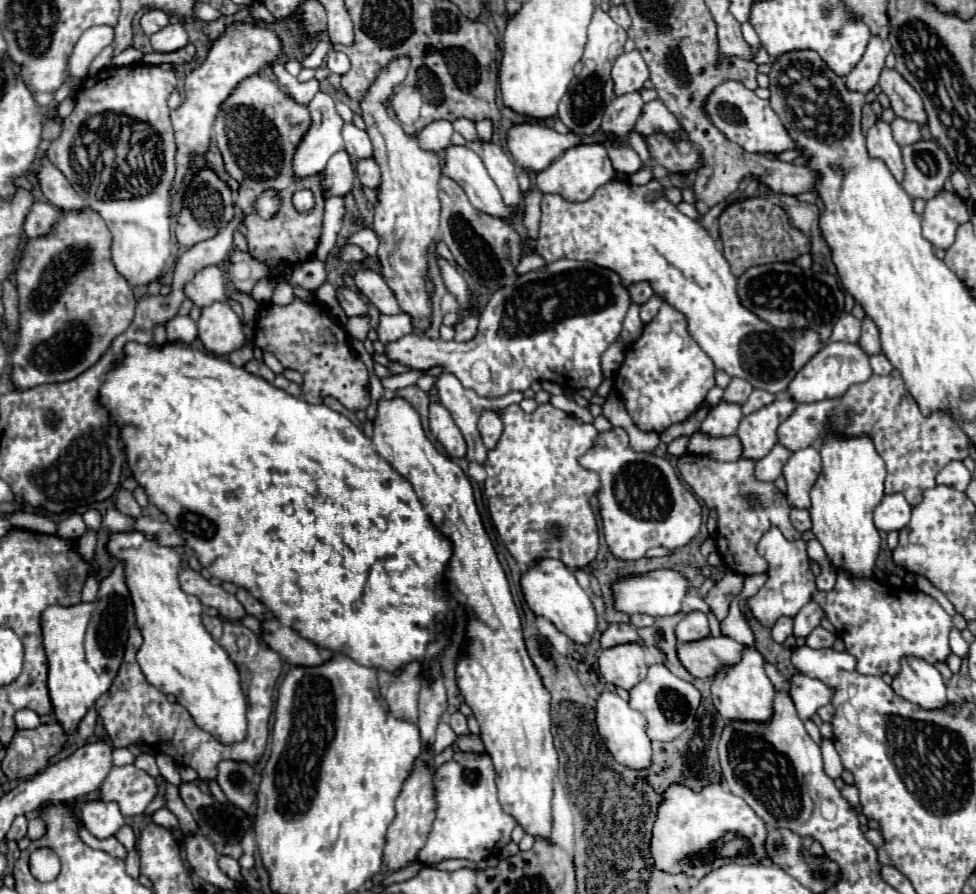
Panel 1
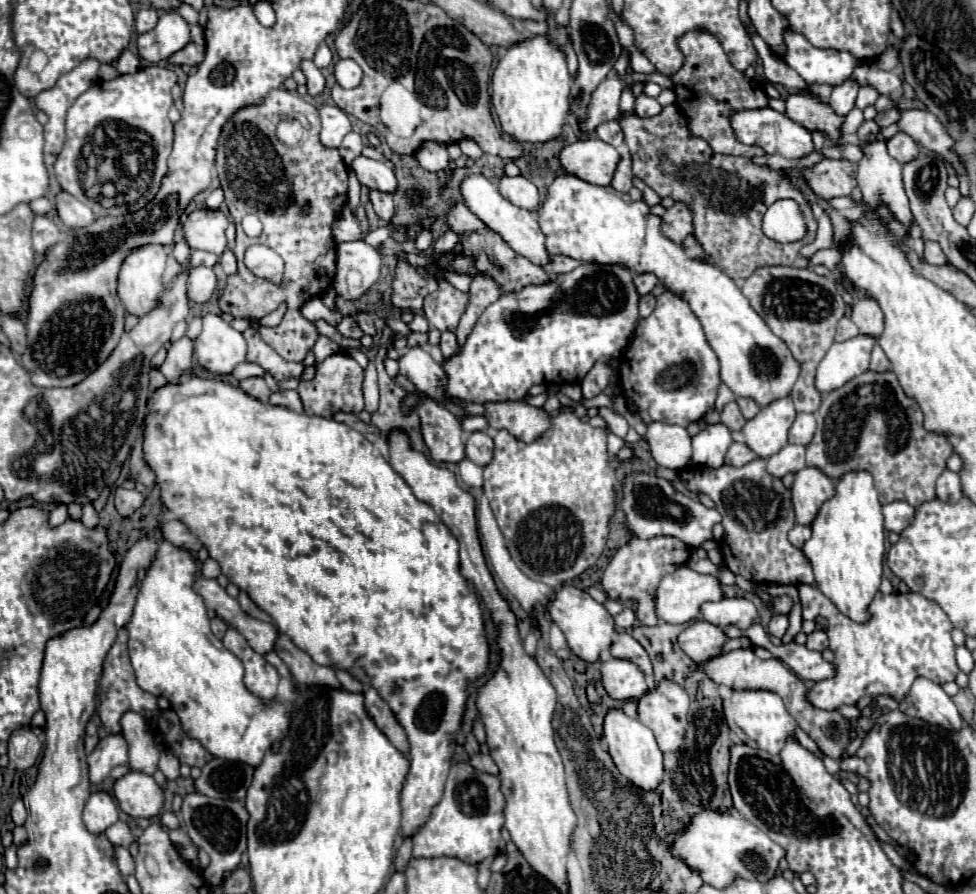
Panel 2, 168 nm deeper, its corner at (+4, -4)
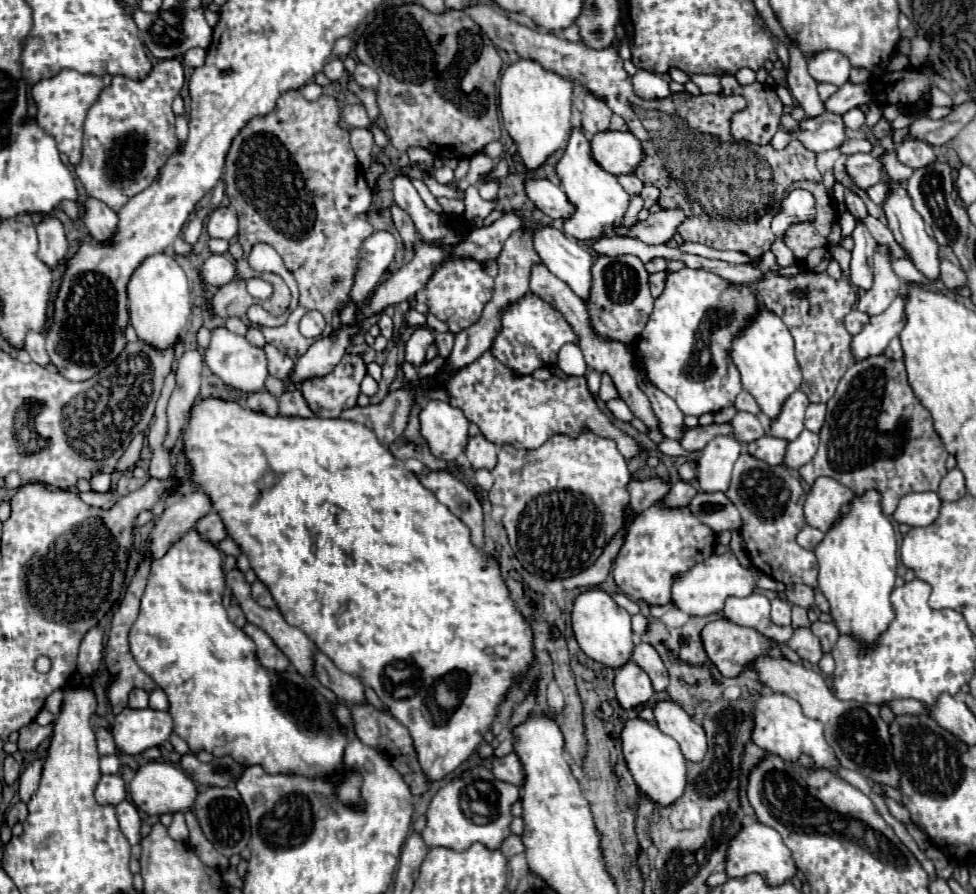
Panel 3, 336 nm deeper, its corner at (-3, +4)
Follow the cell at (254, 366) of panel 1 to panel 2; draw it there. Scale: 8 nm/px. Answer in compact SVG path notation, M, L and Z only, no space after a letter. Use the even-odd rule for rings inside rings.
M247 377L247 379L241 379L239 381L239 387L245 389L245 393L261 399L261 401L267 401L269 395L271 395L271 389L267 387L265 379L263 377Z

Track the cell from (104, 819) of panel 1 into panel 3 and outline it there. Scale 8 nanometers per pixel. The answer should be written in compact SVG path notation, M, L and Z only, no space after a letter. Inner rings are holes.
M102 775L96 787L96 801L100 805L118 805L126 797L126 785L120 775Z

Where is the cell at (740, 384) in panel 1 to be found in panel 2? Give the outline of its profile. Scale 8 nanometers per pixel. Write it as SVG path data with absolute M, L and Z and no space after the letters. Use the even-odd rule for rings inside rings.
M729 401L723 411L721 411L721 421L725 421L725 425L729 425L731 431L741 429L741 425L745 425L745 417L741 415L741 409L737 405L737 401Z

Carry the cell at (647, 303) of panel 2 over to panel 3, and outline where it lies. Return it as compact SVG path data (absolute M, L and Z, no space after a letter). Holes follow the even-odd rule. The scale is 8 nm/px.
M666 271L650 275L650 291L654 297L658 297L664 291L664 281L666 281Z

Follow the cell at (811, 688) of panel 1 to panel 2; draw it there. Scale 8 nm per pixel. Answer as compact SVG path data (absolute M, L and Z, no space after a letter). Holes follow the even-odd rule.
M799 585L799 599L803 605L803 619L823 619L823 623L827 623L825 633L831 641L829 649L835 653L833 663L837 667L837 675L833 679L815 683L807 691L807 701L817 709L833 711L843 703L855 705L863 695L879 695L879 693L887 693L893 699L901 701L901 697L905 697L905 693L911 689L917 677L927 677L941 685L953 681L955 675L959 673L959 667L955 663L955 643L951 639L953 625L945 615L945 611L935 601L921 597L919 593L891 593L891 595L877 593L869 605L869 619L865 623L857 623L845 617L831 603L831 599L827 599L819 589L811 585Z

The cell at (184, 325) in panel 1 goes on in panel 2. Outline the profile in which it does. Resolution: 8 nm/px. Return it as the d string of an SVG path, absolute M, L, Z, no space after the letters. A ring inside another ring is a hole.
M181 337L179 341L173 341L167 359L161 365L161 373L167 381L177 381L181 373L191 371L191 359L193 359L193 341L189 337Z

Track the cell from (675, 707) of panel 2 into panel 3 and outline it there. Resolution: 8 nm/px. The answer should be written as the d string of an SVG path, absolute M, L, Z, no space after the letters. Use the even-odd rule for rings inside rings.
M660 701L654 707L654 715L656 715L658 729L662 733L666 733L668 737L672 737L674 741L678 741L678 745L688 761L698 763L704 759L704 755L708 751L706 733L698 723L694 723L690 719L690 715L678 703Z

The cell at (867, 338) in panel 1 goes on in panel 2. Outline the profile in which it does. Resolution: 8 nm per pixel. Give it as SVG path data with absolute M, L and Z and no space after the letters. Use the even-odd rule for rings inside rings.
M861 297L851 313L851 321L859 327L859 335L869 335L869 337L879 337L883 333L883 315L879 305L869 299Z

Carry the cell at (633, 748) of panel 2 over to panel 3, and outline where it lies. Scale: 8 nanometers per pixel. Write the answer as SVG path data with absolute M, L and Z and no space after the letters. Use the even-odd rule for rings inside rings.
M632 719L624 725L622 749L624 749L628 769L642 795L646 795L648 799L652 799L662 807L668 807L682 797L686 787L686 759L672 737L664 735L658 727L642 719Z

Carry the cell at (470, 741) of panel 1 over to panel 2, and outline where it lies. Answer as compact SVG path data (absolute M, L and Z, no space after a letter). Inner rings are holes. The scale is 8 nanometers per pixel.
M475 753L469 757L469 763L479 769L479 771L485 771L485 773L493 773L497 775L497 765L493 763L493 759L487 755L487 753Z

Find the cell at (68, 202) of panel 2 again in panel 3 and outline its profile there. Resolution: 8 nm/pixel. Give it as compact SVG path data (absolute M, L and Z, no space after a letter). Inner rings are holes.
M88 199L82 221L86 223L94 241L98 241L98 243L108 243L116 235L118 215L112 209L108 209L102 201Z

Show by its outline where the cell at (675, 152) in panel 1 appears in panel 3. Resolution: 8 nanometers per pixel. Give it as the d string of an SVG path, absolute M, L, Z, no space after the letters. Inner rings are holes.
M470 5L466 13L484 29L496 47L536 61L564 79L578 81L626 121L646 151L646 159L634 175L642 183L652 183L660 189L660 209L680 209L684 213L686 219L678 227L684 241L704 243L720 251L732 249L760 255L770 249L770 221L780 211L782 199L794 189L806 189L816 199L816 219L812 223L792 223L784 233L784 243L798 261L804 261L814 247L828 245L828 235L838 221L838 211L816 169L816 153L808 151L798 139L792 139L782 151L776 151L770 143L752 145L750 149L750 143L736 141L730 133L730 119L736 111L746 109L744 97L674 93L670 95L672 99L666 97L656 103L644 101L634 95L630 75L622 69L622 59L614 47L592 49L546 31L528 29L488 5Z

